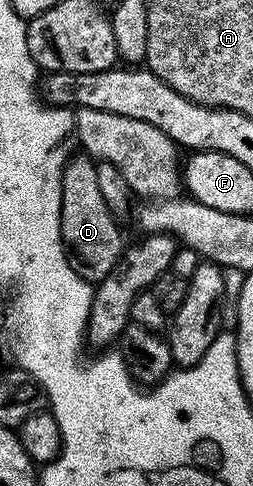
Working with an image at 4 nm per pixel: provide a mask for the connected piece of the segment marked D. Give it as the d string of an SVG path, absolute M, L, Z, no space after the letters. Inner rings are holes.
M73 155L64 165L62 174L62 210L60 211L60 236L64 239L64 251L68 253L70 266L89 282L107 278L110 270L120 261L122 243L117 218L98 190L96 165L87 155Z

